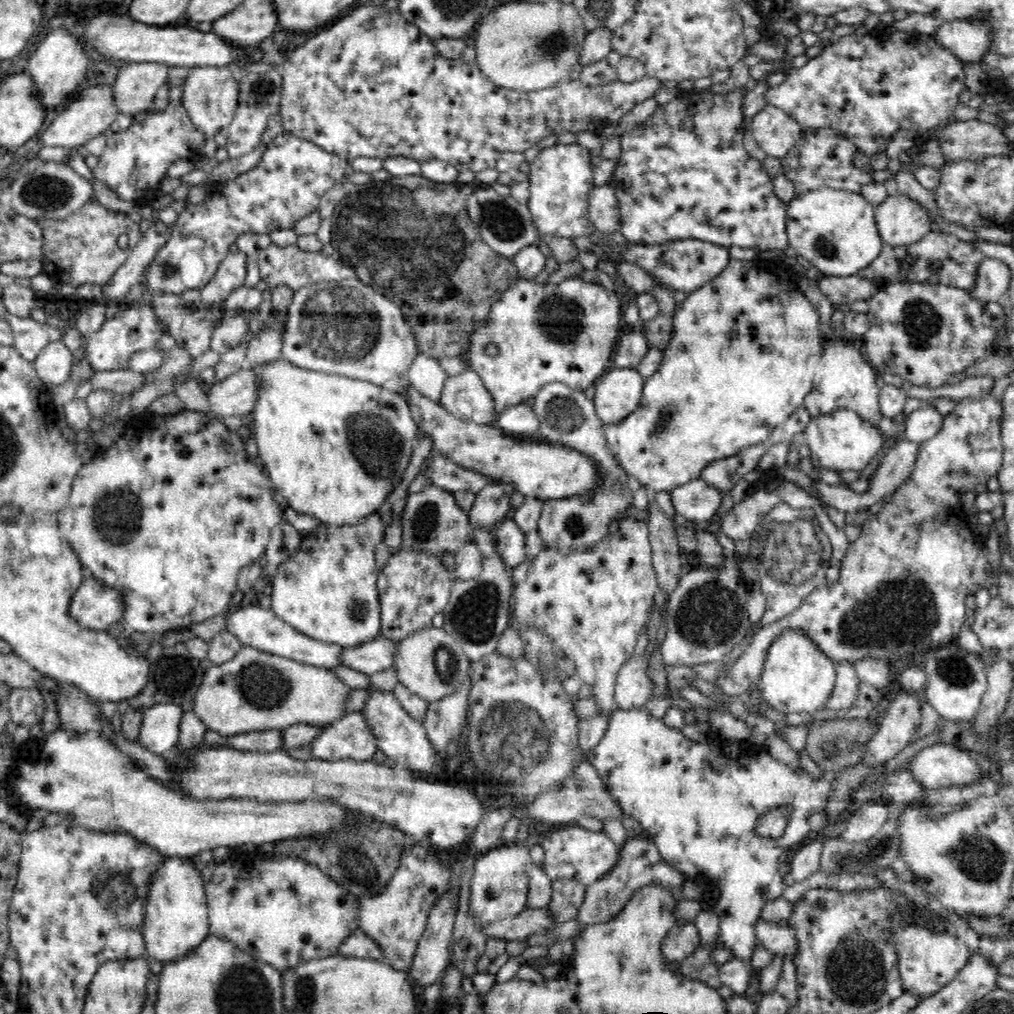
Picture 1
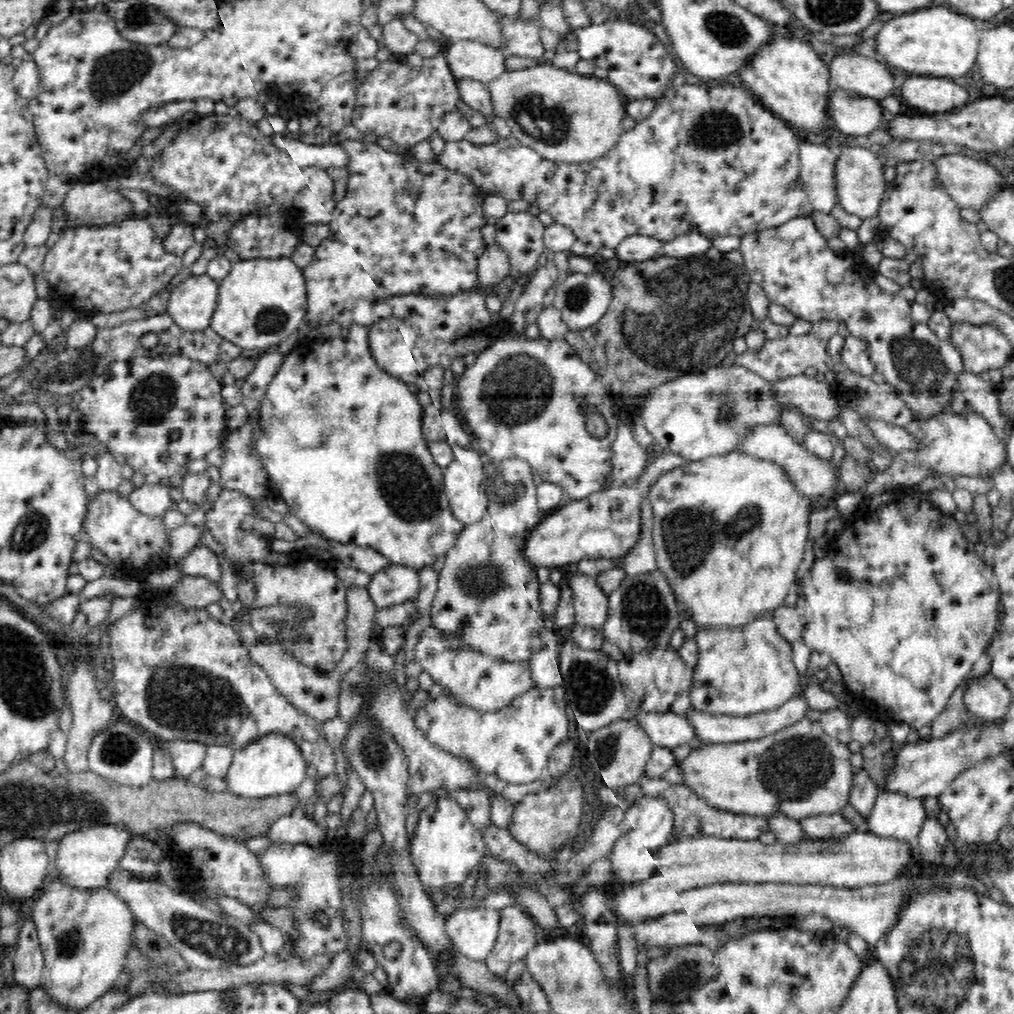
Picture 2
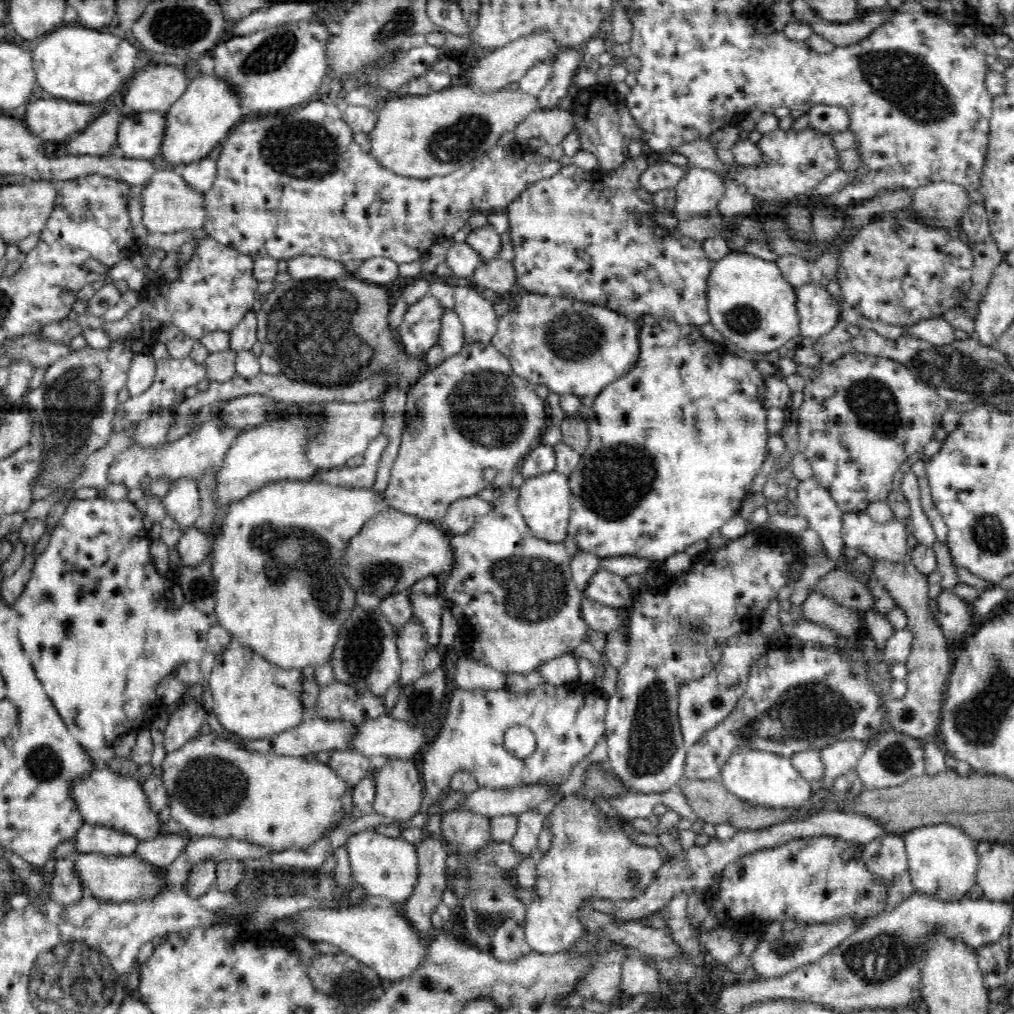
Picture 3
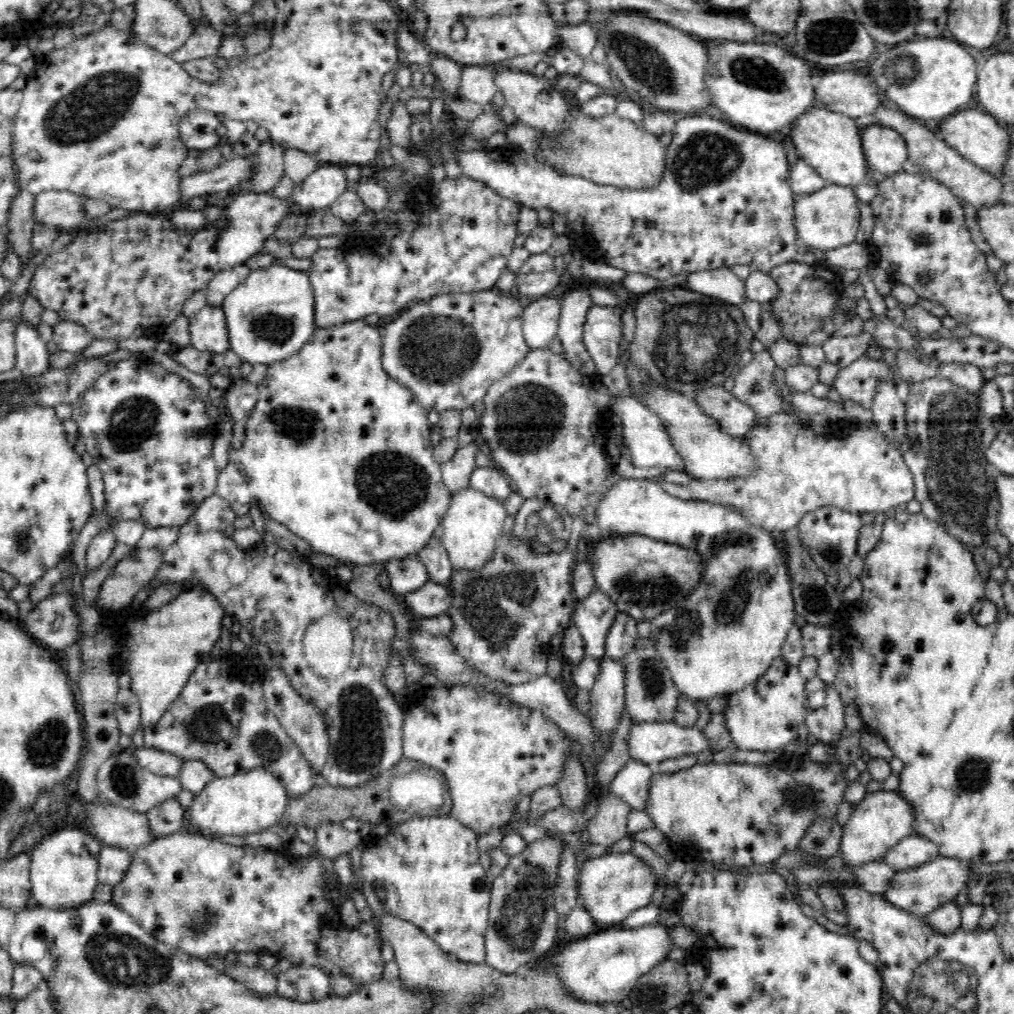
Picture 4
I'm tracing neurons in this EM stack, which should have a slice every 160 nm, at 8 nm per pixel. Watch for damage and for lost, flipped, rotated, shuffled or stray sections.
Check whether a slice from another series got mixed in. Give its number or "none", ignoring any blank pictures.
none

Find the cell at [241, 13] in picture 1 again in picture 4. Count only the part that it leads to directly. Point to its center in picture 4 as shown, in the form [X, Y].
[885, 151]

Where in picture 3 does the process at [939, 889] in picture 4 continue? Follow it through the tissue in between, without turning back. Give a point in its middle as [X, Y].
[111, 879]

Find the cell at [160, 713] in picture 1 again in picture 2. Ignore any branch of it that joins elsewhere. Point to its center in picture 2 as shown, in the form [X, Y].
[895, 817]

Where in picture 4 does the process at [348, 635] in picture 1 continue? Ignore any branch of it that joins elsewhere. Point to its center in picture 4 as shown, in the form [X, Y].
[766, 715]

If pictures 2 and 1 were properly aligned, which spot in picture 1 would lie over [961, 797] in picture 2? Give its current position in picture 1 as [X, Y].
[97, 720]

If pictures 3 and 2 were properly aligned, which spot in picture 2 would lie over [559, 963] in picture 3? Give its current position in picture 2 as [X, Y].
[458, 971]

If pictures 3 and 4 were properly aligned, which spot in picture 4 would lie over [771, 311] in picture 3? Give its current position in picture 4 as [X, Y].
[242, 311]

